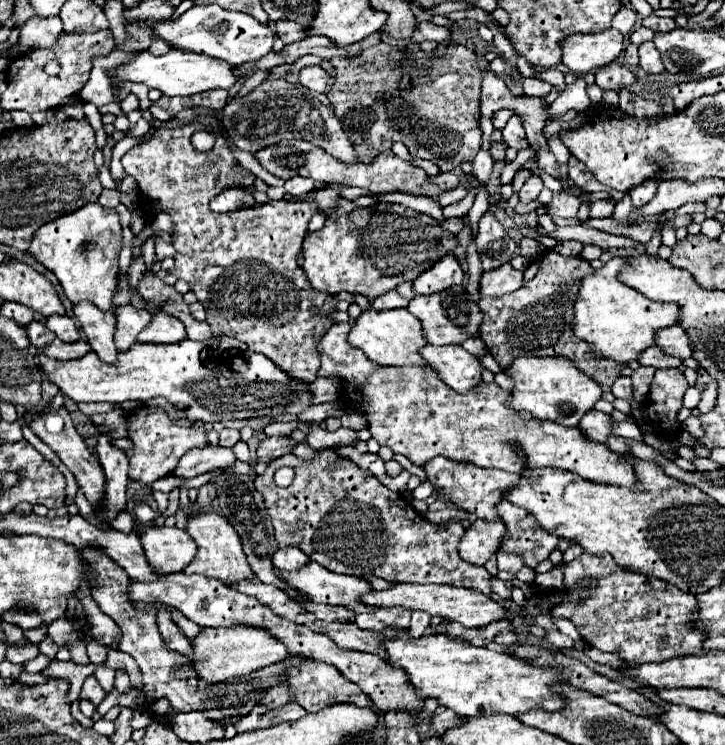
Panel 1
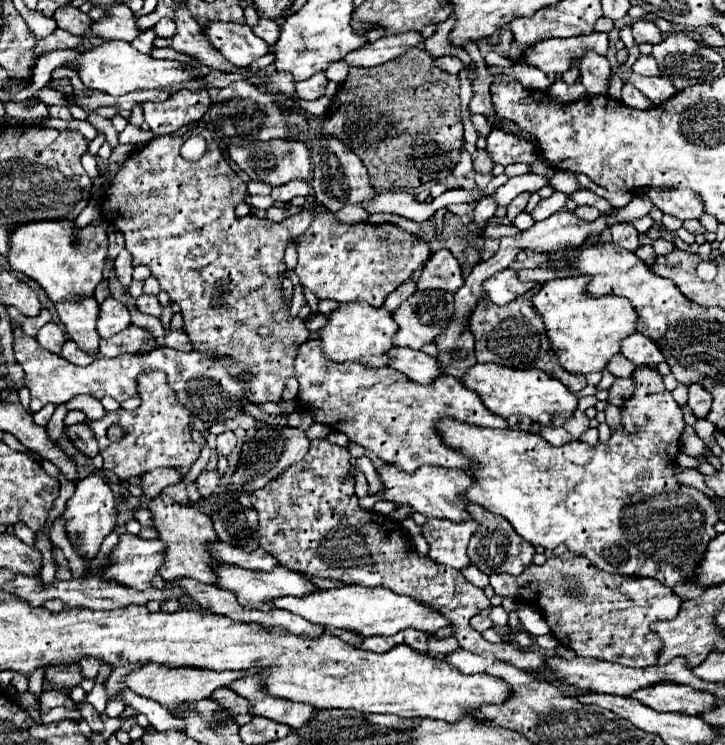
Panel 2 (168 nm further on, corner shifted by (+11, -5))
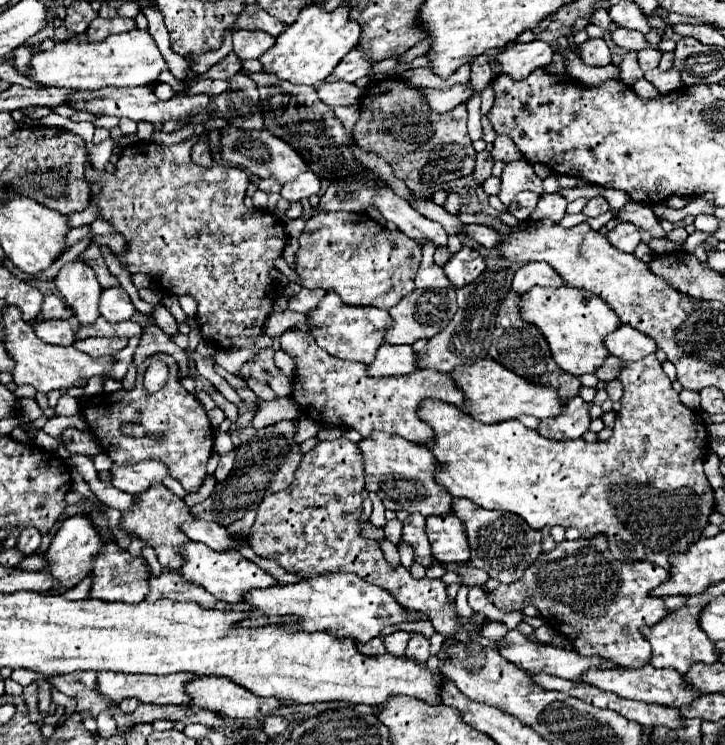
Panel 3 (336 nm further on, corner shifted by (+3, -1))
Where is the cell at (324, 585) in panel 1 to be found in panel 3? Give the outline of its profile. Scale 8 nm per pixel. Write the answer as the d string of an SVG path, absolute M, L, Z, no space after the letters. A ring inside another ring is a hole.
M189 542L187 546L181 548L181 554L187 562L179 570L179 574L183 574L185 580L203 586L217 600L225 600L229 604L241 602L243 594L253 590L253 588L269 588L269 586L277 584L277 580L271 574L267 574L265 570L261 570L255 562L245 560L245 558L233 554L233 552L215 552L201 542Z

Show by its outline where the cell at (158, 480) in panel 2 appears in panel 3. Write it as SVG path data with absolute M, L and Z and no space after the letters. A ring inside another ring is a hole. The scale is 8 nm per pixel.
M145 460L139 464L131 464L131 466L115 466L113 464L111 474L113 474L115 488L139 496L145 490L149 490L149 486L153 482L163 482L169 476L169 470L163 462Z

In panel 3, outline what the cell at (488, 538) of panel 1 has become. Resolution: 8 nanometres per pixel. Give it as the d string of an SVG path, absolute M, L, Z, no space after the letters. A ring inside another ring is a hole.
M455 514L429 516L427 518L427 536L433 556L443 564L467 562L469 544L465 538L465 526Z

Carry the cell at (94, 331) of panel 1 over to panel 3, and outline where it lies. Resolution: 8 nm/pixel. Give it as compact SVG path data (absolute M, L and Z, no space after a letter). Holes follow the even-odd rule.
M75 260L65 264L59 270L55 284L81 326L89 326L97 320L101 286L97 282L95 272L85 262Z

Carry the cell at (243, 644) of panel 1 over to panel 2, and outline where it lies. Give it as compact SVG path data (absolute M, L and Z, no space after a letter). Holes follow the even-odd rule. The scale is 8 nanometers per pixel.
M143 666L139 670L133 670L127 674L125 678L125 686L143 696L143 698L149 698L149 700L155 700L159 702L163 708L167 710L173 710L185 702L197 702L197 700L203 700L207 698L211 692L215 692L217 688L223 688L227 686L229 682L233 680L239 680L239 678L245 678L245 676L253 676L251 670L247 672L215 672L215 670L165 670L165 666Z

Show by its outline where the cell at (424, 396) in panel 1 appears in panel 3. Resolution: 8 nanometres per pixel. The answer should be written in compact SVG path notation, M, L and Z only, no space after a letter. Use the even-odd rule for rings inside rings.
M291 328L281 336L281 348L297 358L291 398L299 404L303 414L319 424L353 428L363 438L375 432L387 432L415 444L427 444L435 438L435 434L427 422L417 418L419 404L423 400L443 400L459 408L465 406L463 390L453 382L451 374L439 370L419 370L409 376L373 378L367 374L367 364L333 358L329 352L317 346L311 334L303 334L297 328Z

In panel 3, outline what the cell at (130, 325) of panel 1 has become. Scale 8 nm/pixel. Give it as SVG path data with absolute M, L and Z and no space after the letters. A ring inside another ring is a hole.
M117 286L117 288L107 288L101 294L101 302L99 302L99 312L107 322L123 322L123 320L131 320L135 316L135 306L131 304L127 292Z

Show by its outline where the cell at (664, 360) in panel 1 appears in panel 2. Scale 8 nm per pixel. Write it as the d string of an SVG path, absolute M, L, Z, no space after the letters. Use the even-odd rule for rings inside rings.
M615 354L611 358L611 362L607 364L607 370L615 376L615 378L625 378L631 376L633 372L633 362L629 362L627 358L621 358L621 354Z

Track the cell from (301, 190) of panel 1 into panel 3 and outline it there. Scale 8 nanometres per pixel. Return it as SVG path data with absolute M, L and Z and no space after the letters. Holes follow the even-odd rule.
M303 172L295 180L283 184L281 198L289 200L289 202L297 202L301 198L309 198L313 194L319 194L319 188L321 188L321 180L313 172Z

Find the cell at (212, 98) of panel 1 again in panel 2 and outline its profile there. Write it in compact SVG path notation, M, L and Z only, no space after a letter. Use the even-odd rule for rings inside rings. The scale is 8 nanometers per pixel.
M179 90L165 102L141 104L145 122L151 126L151 132L155 132L157 136L173 134L181 126L199 122L203 114L209 110L209 106L211 98L207 90Z

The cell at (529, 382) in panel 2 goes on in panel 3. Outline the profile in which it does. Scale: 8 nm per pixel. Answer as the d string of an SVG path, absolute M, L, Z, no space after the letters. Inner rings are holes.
M483 358L467 366L457 366L451 372L451 378L465 392L467 406L463 408L463 412L471 414L479 422L493 424L509 418L519 418L521 414L531 414L543 420L543 418L553 418L561 414L561 410L565 410L565 404L557 398L557 390L545 384L525 382L525 378L513 374L511 370L505 370L499 362L493 362L491 358Z

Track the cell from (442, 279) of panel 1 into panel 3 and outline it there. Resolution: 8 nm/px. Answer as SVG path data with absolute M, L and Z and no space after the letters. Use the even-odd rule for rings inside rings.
M463 246L459 252L451 256L451 260L443 266L445 276L455 288L461 288L465 284L471 284L483 270L485 270L485 260L479 256L477 250Z

